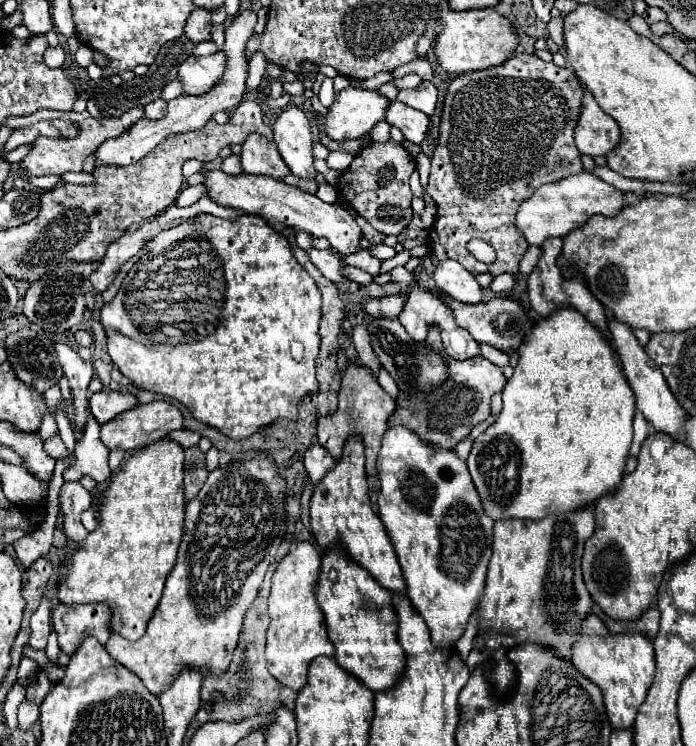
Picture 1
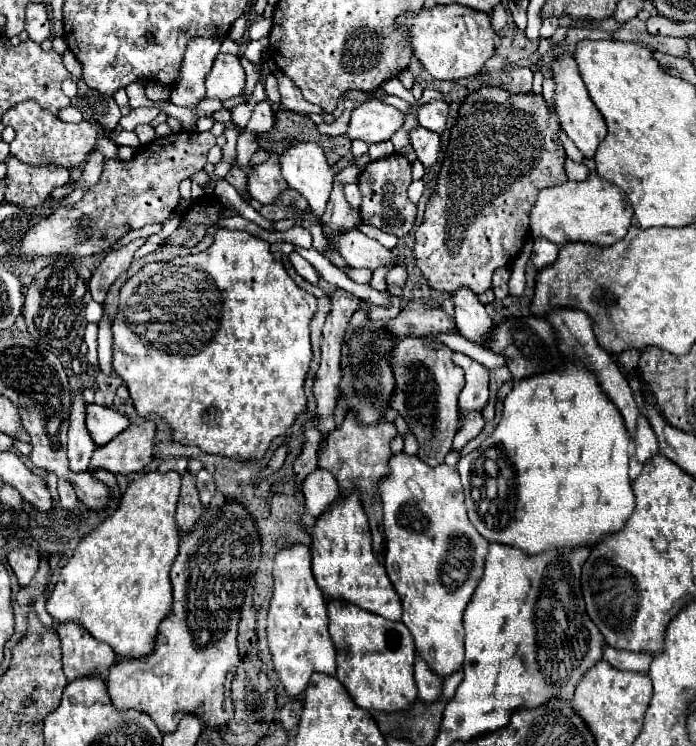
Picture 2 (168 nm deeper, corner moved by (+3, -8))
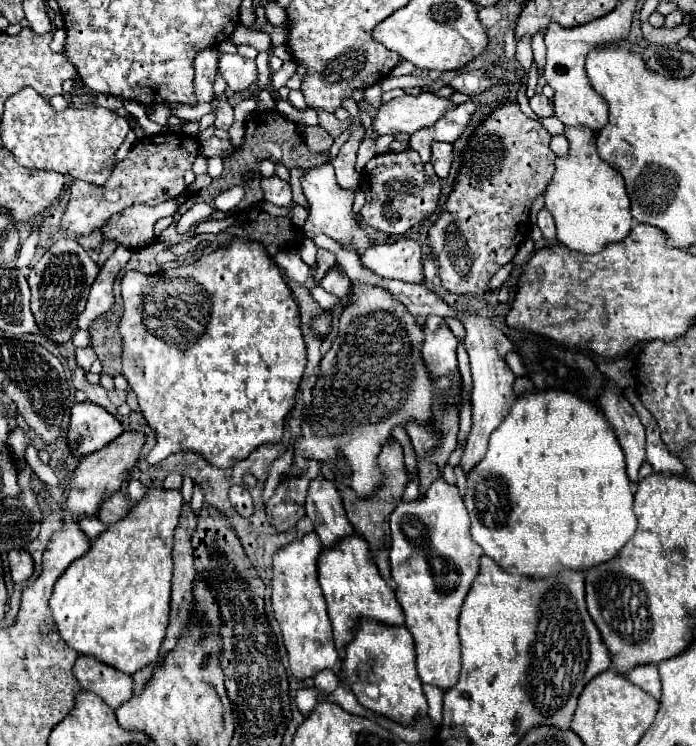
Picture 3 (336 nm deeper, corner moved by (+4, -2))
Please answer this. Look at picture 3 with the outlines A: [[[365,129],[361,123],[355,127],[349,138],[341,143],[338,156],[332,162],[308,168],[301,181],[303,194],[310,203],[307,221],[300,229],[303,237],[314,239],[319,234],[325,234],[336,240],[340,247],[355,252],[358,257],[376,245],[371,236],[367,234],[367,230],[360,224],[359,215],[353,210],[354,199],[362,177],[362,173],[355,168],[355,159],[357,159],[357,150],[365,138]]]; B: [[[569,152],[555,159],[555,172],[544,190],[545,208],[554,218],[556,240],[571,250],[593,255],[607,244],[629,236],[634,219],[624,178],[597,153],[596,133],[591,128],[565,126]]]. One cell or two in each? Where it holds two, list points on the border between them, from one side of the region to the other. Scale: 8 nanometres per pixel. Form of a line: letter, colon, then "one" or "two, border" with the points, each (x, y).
A: two, border (331, 163), (336, 181), (344, 189), (350, 190), (354, 188), (356, 190)
B: one

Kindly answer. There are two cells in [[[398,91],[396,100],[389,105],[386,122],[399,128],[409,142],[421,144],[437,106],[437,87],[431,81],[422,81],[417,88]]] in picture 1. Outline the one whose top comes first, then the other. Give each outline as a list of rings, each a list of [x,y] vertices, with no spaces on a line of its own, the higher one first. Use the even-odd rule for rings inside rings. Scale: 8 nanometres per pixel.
[[[422,81],[417,88],[398,90],[397,100],[414,110],[432,116],[437,106],[437,87],[431,81]]]
[[[396,99],[389,105],[386,122],[391,127],[399,128],[406,140],[417,145],[421,144],[427,136],[430,128],[429,117],[427,114],[421,113],[420,110],[414,110]]]

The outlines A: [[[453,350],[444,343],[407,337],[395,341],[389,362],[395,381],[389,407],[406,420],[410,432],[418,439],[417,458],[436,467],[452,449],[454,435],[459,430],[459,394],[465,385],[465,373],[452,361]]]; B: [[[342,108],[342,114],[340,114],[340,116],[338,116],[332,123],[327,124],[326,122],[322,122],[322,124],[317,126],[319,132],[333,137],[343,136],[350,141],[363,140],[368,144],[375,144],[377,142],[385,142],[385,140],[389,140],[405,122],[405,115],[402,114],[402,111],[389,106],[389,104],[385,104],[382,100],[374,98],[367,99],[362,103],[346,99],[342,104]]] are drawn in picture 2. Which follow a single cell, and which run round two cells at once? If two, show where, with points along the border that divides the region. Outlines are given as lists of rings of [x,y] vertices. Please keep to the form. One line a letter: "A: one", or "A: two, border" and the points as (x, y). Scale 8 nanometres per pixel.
A: one
B: two, border (356, 102), (349, 115), (343, 135)

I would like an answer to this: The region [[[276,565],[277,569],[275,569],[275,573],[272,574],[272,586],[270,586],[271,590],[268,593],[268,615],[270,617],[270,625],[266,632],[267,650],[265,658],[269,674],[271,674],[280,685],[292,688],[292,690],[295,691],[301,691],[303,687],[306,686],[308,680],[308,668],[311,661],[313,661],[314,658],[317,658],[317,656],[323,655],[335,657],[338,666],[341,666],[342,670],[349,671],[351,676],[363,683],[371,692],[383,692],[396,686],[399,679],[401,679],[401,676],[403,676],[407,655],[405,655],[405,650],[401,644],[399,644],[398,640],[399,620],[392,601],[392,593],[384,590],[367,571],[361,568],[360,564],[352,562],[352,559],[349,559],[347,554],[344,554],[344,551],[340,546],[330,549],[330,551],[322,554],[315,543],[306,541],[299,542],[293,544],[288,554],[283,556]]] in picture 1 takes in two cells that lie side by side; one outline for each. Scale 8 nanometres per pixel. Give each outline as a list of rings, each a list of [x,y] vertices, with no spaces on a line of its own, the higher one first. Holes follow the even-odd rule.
[[[303,541],[293,544],[288,554],[276,564],[268,593],[267,670],[280,685],[295,691],[301,691],[306,686],[308,668],[314,658],[322,655],[335,657],[325,617],[316,600],[322,555],[315,543]]]
[[[340,546],[322,555],[316,600],[335,648],[335,660],[342,670],[349,671],[374,693],[396,686],[406,665],[407,655],[399,644],[399,620],[392,598],[392,593],[384,590],[360,564],[352,562]]]

